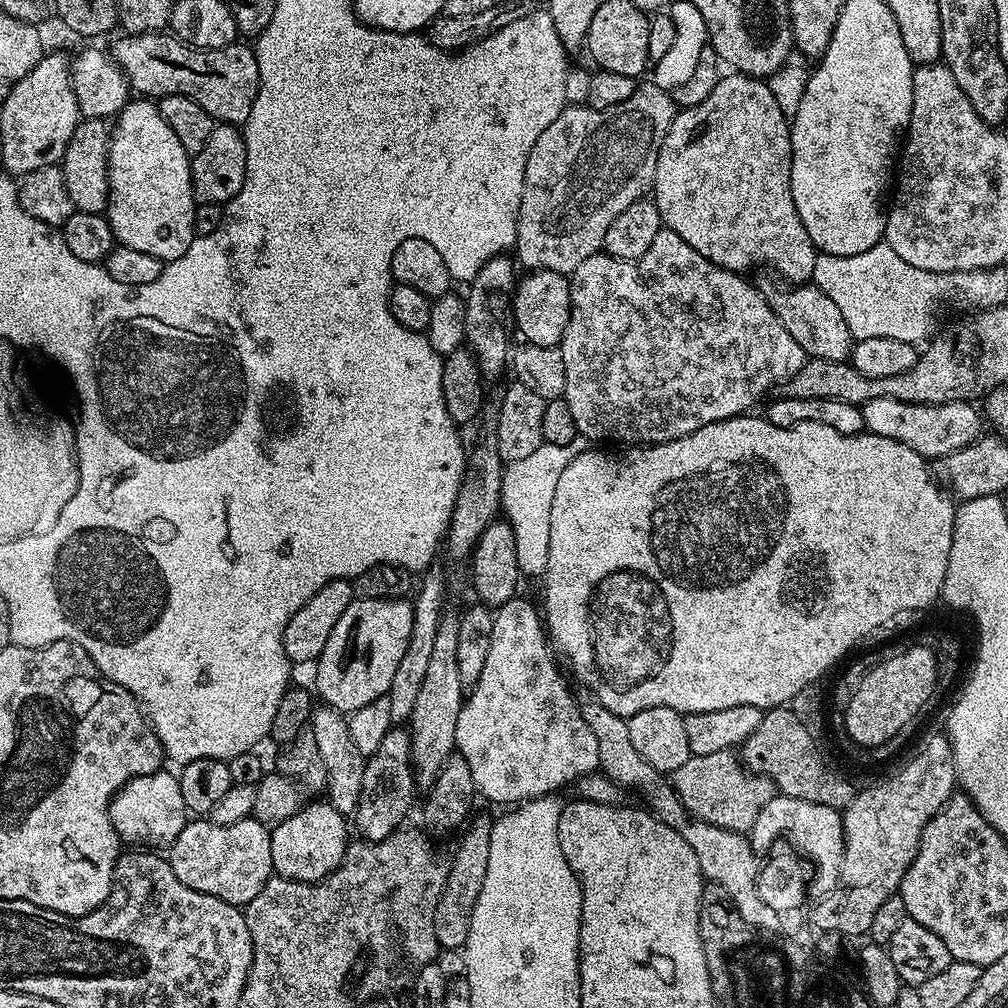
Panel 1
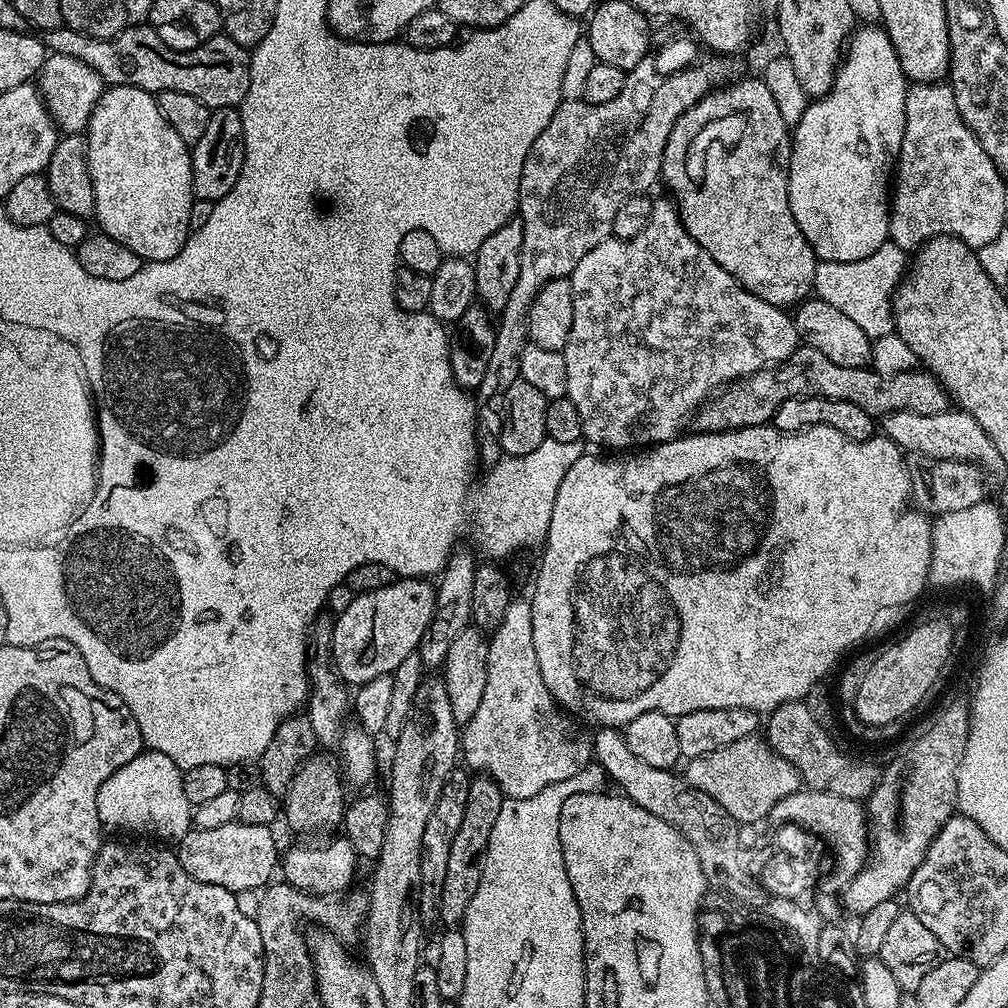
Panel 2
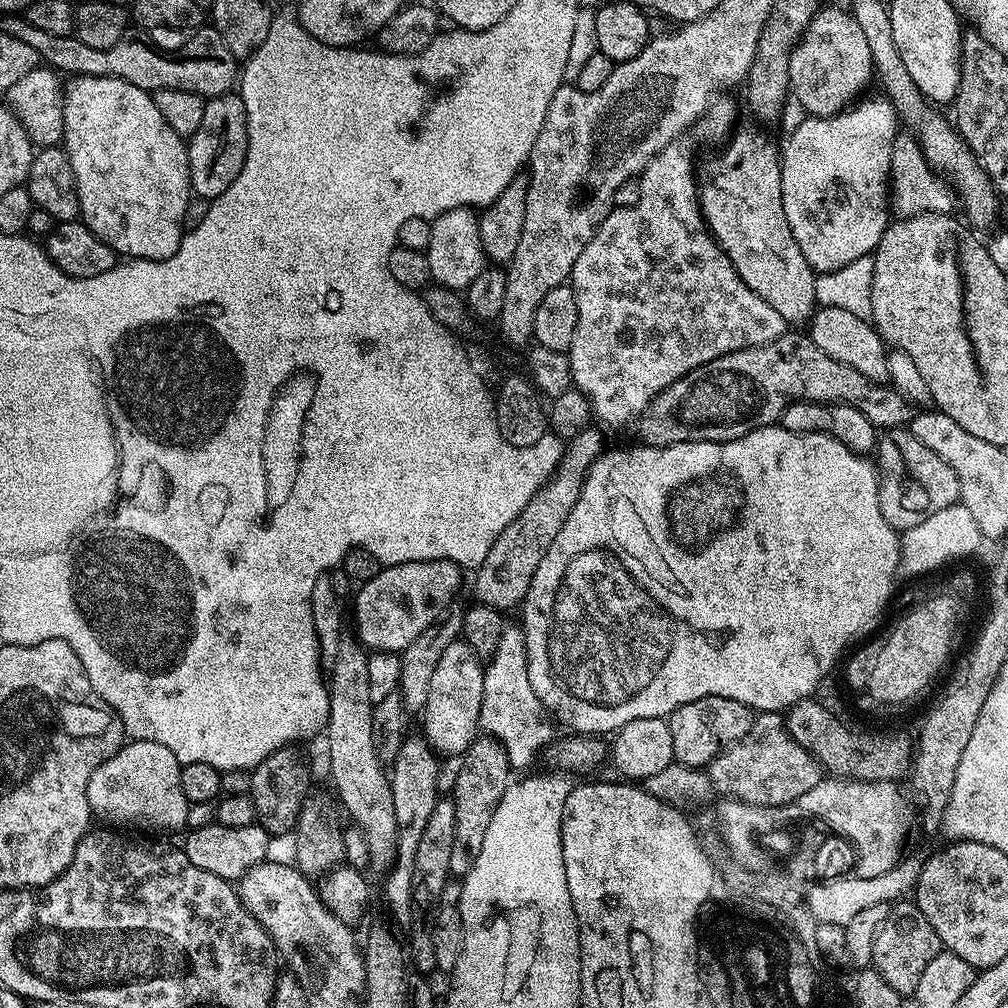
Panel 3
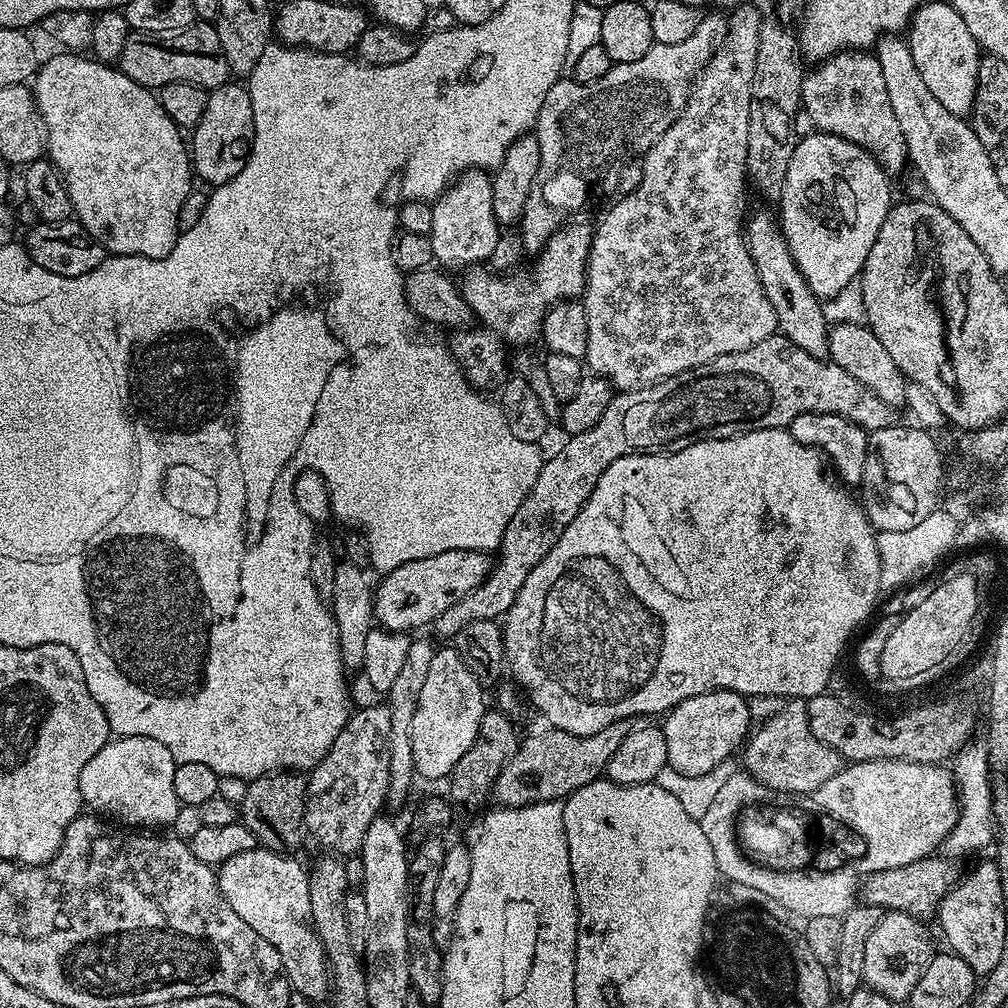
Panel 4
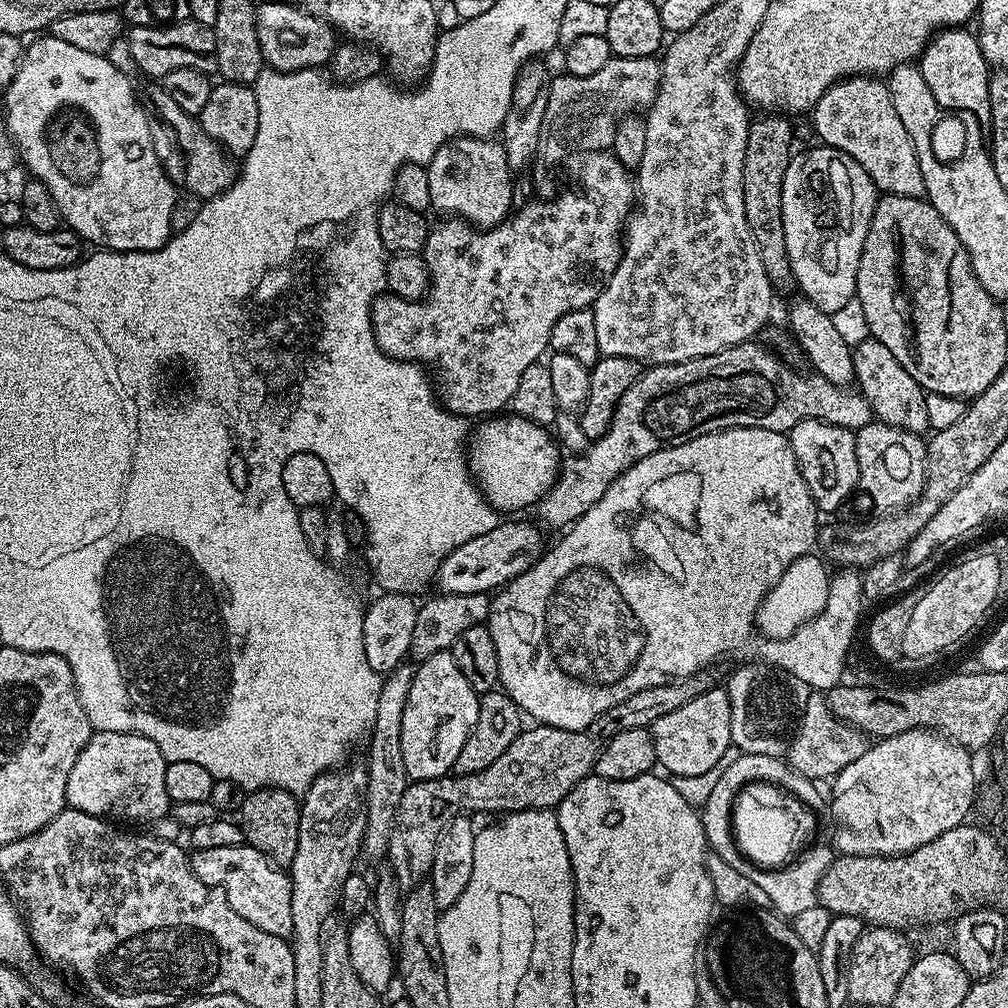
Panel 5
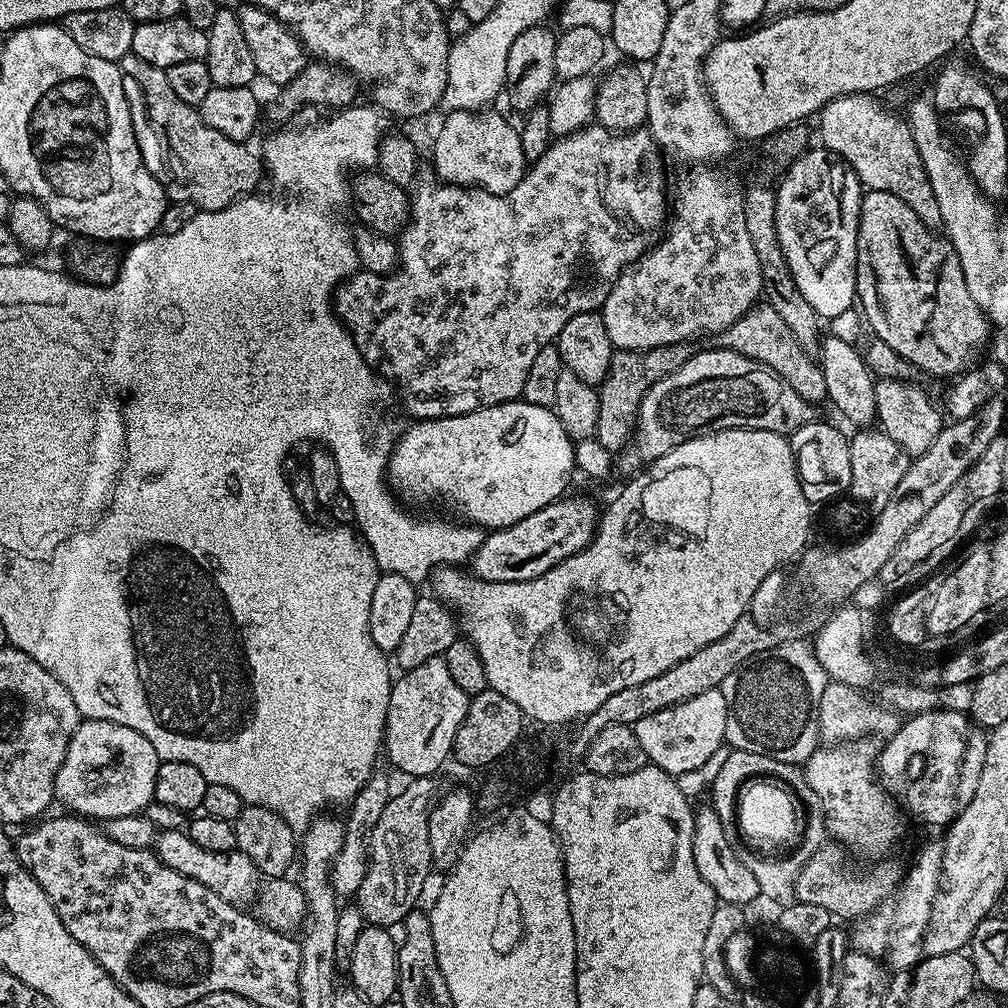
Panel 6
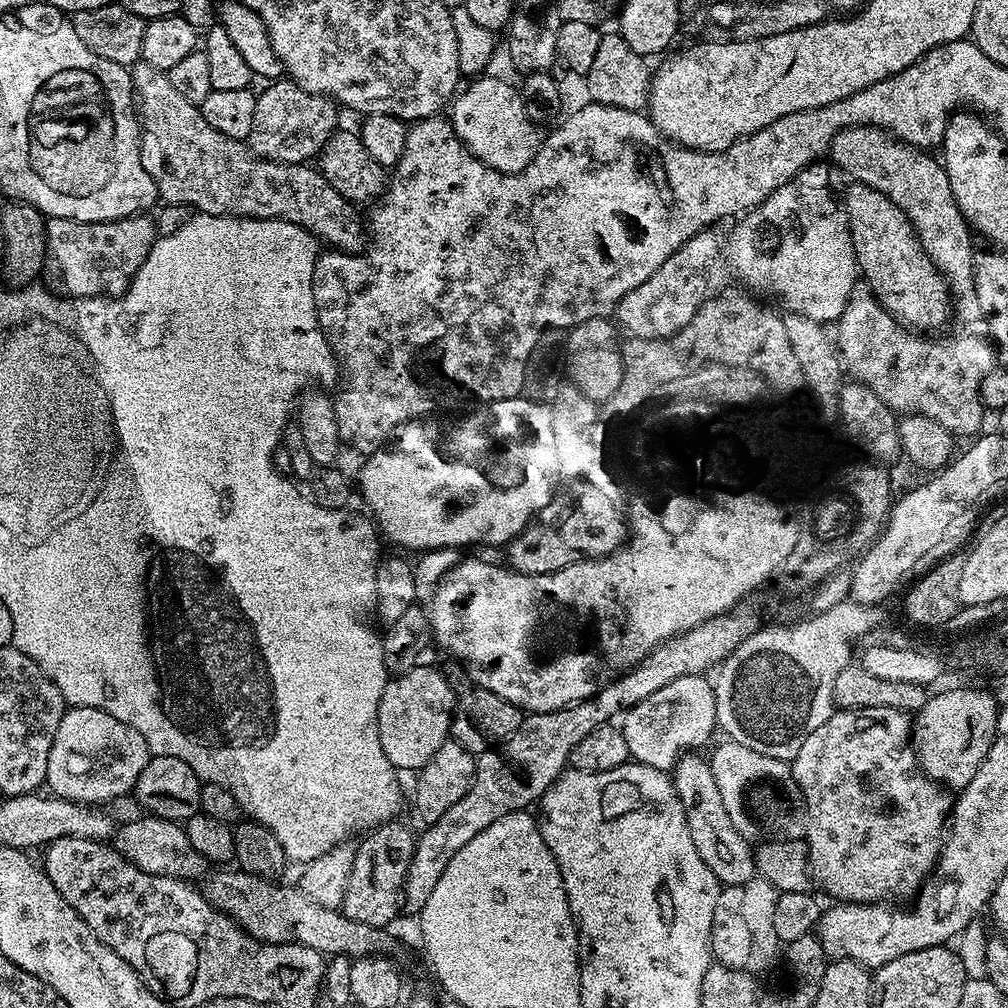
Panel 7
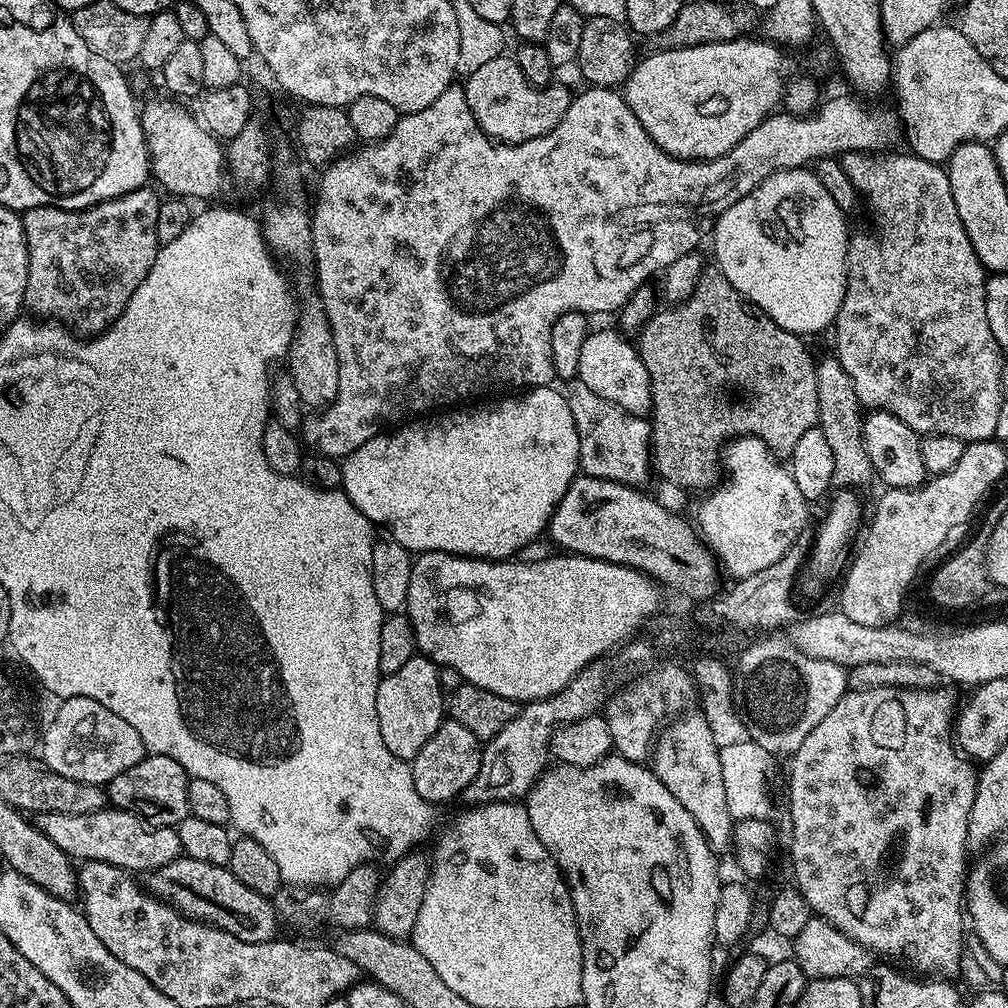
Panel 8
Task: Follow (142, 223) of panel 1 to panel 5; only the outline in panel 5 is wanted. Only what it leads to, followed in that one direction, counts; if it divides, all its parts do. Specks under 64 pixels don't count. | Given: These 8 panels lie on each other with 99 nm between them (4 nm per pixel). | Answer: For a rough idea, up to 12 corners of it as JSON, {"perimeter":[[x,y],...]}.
{"perimeter":[[23,49],[2,123],[61,221],[158,250],[178,189],[107,55]]}

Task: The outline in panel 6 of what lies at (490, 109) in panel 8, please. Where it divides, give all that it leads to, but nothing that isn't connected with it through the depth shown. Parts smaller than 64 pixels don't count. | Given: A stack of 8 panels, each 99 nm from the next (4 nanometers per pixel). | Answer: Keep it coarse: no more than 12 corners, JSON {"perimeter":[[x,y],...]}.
{"perimeter":[[447,113],[432,144],[441,181],[499,196],[522,182],[517,125]]}

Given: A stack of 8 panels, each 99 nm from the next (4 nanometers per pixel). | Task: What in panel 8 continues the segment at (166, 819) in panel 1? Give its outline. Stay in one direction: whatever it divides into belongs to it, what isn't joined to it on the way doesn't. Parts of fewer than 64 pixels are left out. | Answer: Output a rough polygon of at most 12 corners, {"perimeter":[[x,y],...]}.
{"perimeter":[[89,696],[60,700],[42,759],[106,786],[146,754],[138,730]]}

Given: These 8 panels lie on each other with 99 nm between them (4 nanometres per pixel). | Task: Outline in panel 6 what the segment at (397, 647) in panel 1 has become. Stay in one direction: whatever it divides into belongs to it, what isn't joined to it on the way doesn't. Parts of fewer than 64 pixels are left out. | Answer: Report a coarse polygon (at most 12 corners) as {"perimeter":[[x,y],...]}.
{"perimeter":[[555,500],[489,531],[472,575],[526,582],[596,537],[598,508]]}

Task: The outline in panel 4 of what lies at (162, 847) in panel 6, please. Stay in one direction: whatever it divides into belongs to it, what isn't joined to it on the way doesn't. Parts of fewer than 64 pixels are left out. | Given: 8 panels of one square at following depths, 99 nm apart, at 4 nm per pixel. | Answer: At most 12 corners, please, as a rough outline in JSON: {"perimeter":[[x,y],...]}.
{"perimeter":[[259,846],[219,865],[230,910],[293,993],[330,996],[308,868]]}

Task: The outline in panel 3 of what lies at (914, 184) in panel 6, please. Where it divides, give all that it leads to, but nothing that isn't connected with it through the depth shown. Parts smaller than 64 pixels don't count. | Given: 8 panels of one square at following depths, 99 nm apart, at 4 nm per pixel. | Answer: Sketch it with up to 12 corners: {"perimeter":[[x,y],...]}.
{"perimeter":[[847,7],[821,8],[790,54],[808,116],[836,116],[874,69]]}

